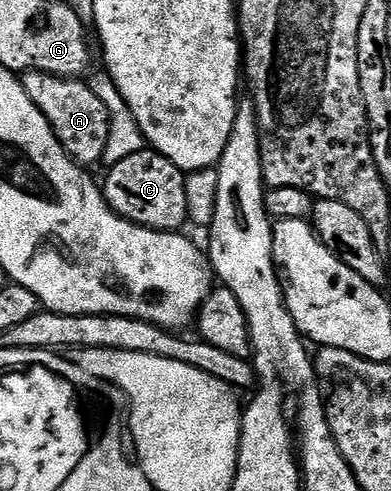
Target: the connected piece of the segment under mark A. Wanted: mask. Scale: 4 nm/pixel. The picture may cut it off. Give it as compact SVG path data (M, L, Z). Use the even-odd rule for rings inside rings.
M27 71L20 76L23 89L31 101L47 117L55 137L69 154L69 158L81 164L82 167L92 168L92 163L101 163L107 149L107 133L109 132L109 114L107 105L99 101L88 82L81 79L64 79L42 71Z

